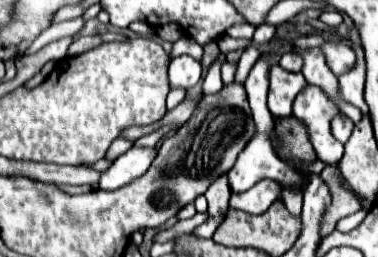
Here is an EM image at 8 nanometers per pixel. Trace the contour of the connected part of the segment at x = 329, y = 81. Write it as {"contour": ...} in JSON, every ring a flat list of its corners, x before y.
{"contour":[[306,48,302,52,298,52,304,60,302,66,302,74,310,84,318,84,324,86,328,90,328,94,332,94,334,98,338,96,338,86,336,86,336,76,330,72,330,68,326,66,326,60,322,58,322,52,318,48]]}

